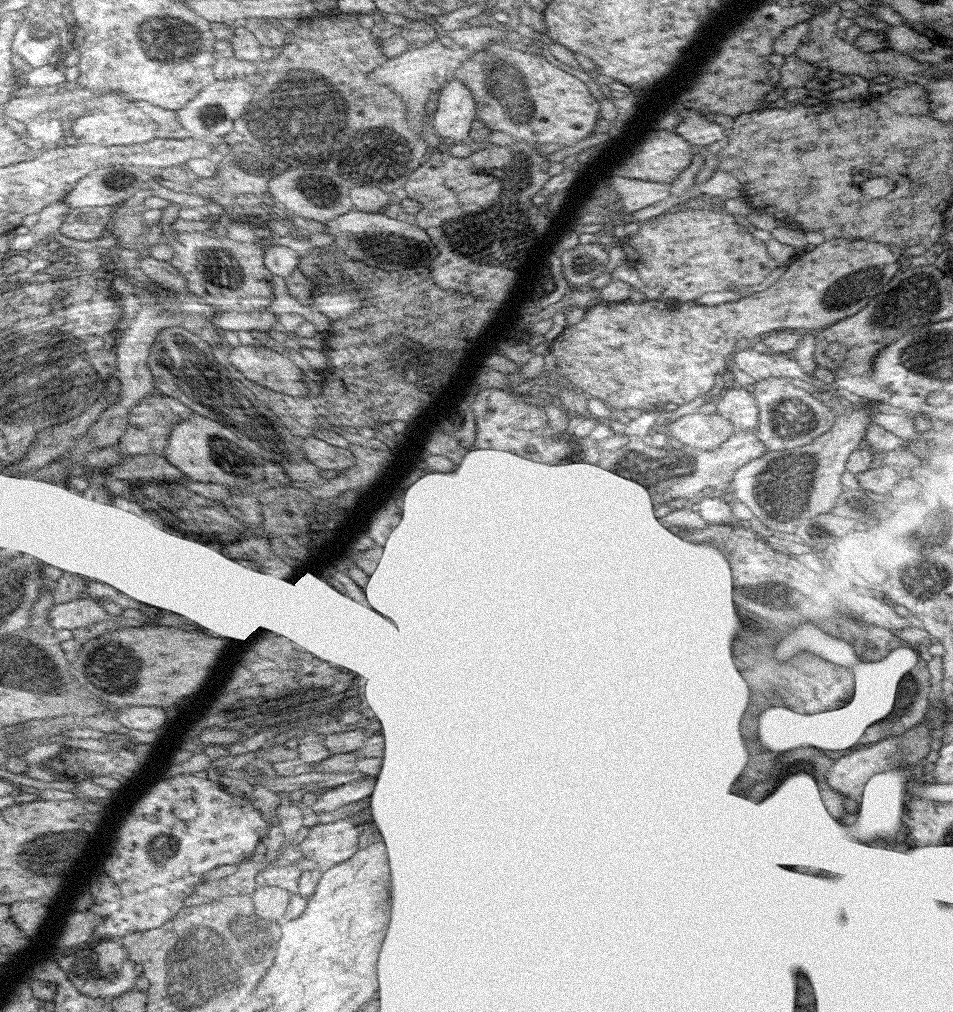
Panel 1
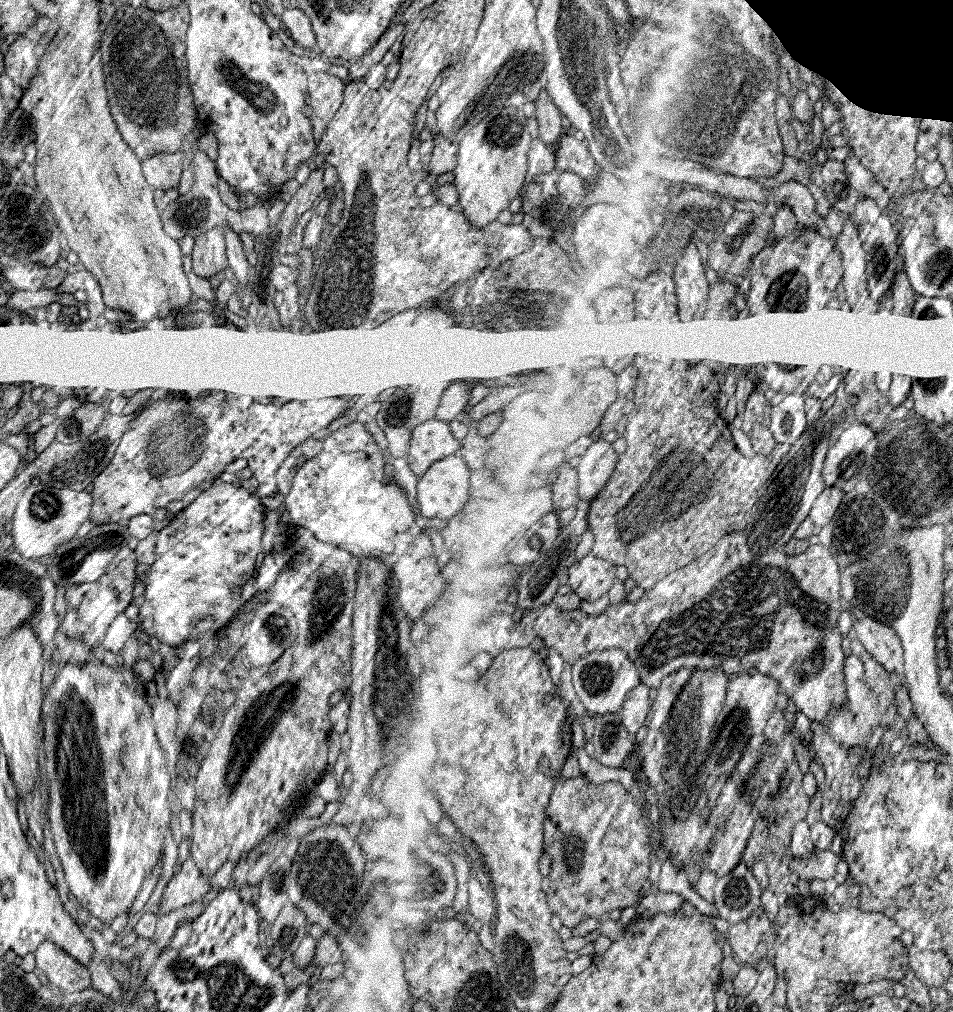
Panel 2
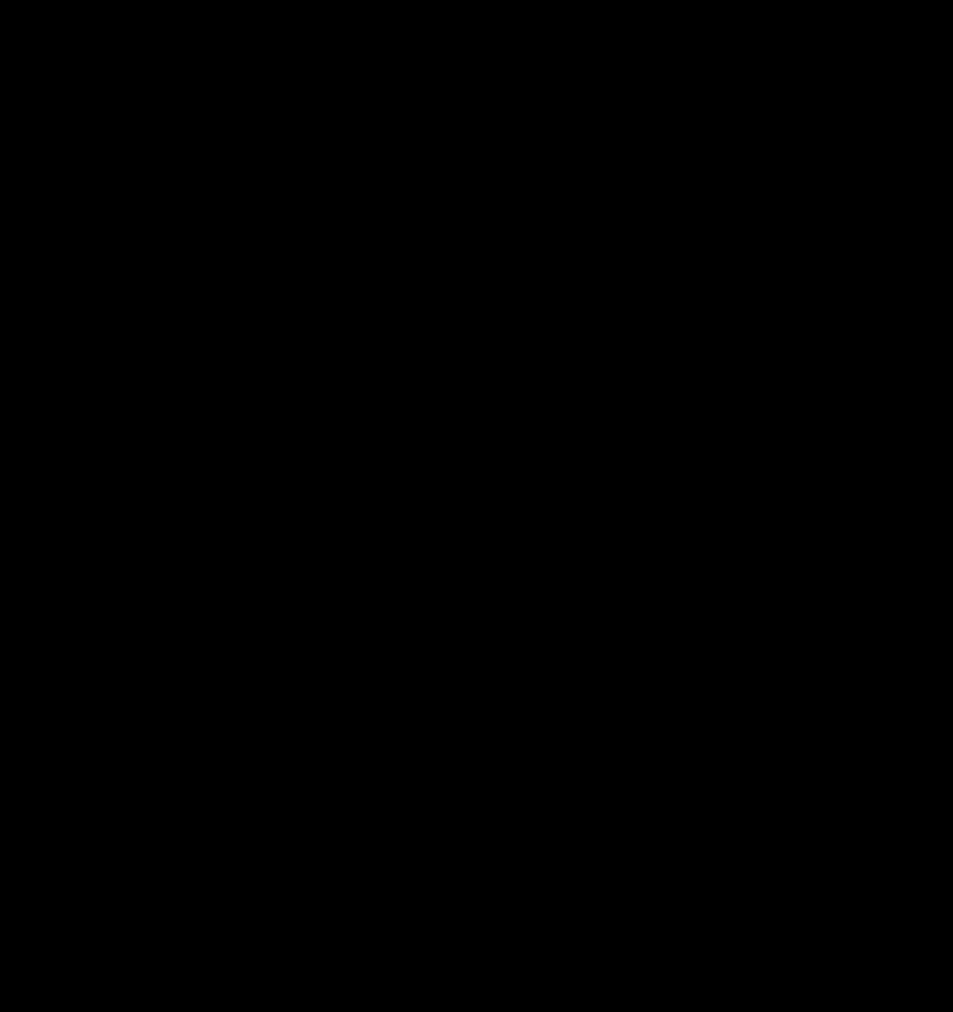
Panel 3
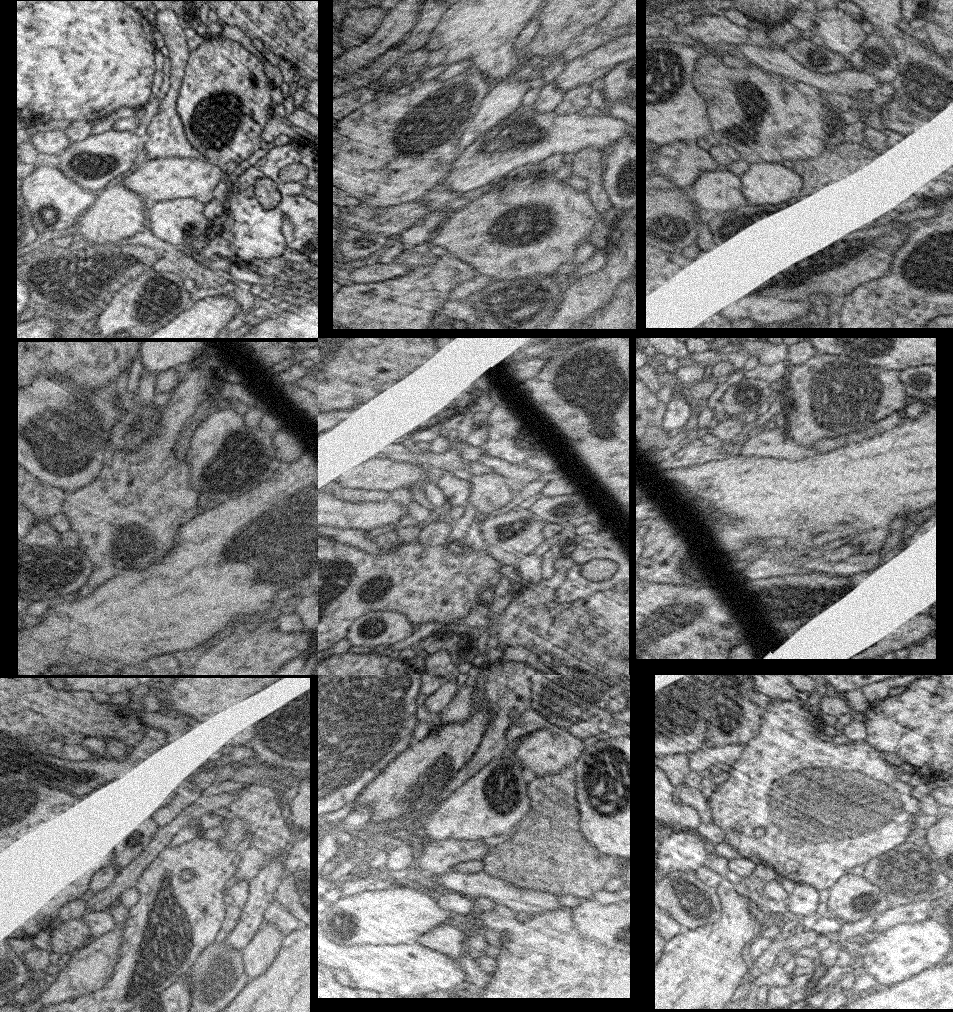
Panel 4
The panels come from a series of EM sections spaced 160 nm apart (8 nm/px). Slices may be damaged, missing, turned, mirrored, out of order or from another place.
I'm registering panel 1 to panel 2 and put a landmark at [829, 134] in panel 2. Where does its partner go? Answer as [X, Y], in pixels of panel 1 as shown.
[32, 238]

